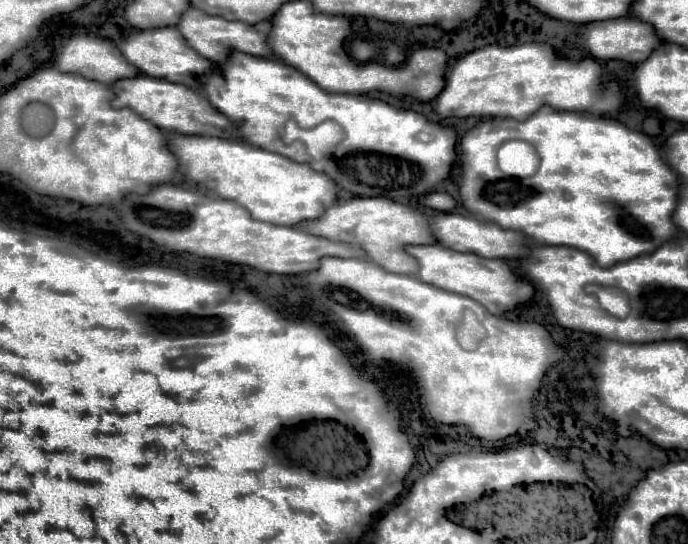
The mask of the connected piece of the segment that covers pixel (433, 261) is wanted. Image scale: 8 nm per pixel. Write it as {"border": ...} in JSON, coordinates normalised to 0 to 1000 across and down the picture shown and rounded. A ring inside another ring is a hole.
{"border":[[[610,449],[610,452],[587,452],[587,460],[608,478],[608,511],[613,518],[631,522],[642,533],[680,544],[692,555],[698,555],[709,574],[715,577],[733,577],[738,570],[747,570],[753,559],[767,555],[776,537],[773,522],[762,522],[750,504],[744,504],[741,489],[733,478],[712,478],[692,467],[672,467],[657,463],[654,456],[640,456],[640,449]]]}

